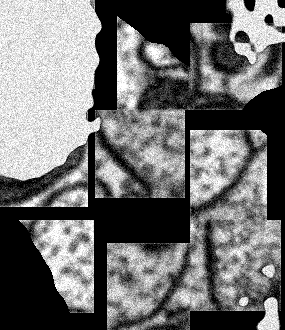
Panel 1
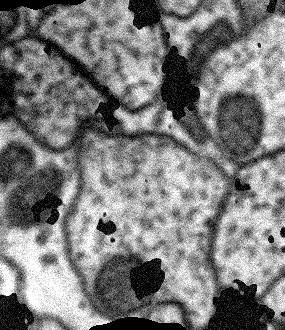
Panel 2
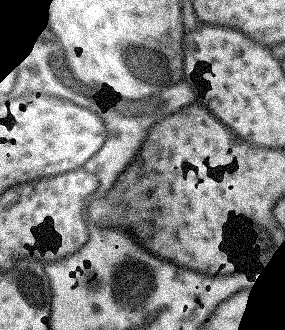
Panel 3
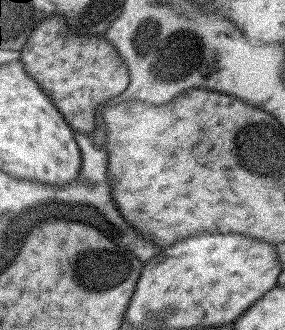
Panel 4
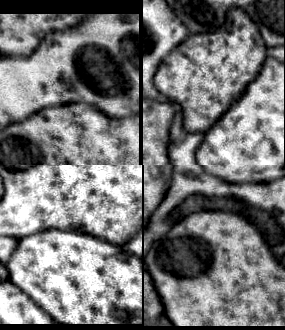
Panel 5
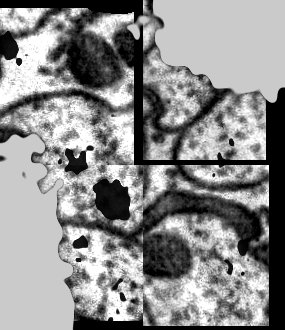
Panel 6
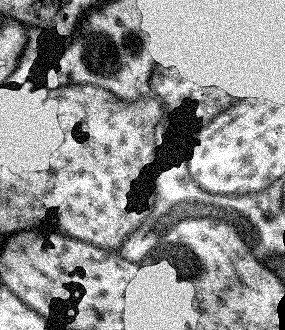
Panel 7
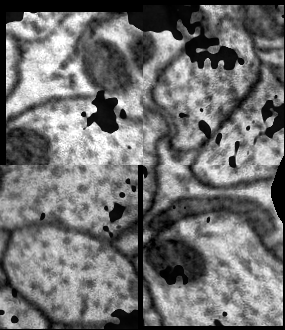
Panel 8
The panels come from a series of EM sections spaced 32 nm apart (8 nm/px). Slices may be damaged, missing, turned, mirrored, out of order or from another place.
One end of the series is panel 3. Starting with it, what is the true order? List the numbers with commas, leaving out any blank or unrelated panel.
3, 7, 8, 6, 1, 4, 5, 2

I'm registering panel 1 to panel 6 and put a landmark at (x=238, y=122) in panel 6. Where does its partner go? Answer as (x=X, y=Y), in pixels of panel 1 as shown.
(x=84, y=256)

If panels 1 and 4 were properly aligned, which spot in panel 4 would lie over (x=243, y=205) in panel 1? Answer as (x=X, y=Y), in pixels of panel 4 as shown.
(x=228, y=211)

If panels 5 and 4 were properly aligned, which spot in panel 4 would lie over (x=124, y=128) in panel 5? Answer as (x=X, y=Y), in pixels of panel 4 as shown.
(x=152, y=116)

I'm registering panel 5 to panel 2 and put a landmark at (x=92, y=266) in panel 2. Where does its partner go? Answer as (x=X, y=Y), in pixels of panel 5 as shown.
(x=35, y=132)

